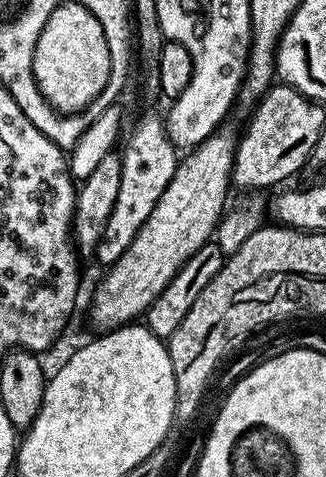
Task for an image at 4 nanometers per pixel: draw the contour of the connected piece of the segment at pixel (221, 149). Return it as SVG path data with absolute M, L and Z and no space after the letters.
M223 127L180 160L173 179L169 179L169 187L165 187L161 199L149 211L149 219L145 219L127 250L104 272L107 274L103 282L95 289L91 321L96 330L110 331L142 318L179 268L201 246L208 244L225 213L223 204L227 201L227 188L233 185L231 168L235 166L236 148L236 134Z

